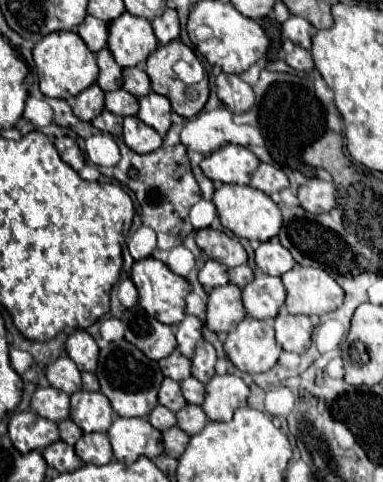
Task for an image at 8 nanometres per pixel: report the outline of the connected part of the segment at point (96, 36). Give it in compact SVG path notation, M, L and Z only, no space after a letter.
M86 16L84 22L76 28L76 32L80 34L80 38L86 42L86 46L92 52L98 52L102 48L106 48L106 40L108 40L108 26L106 22L94 18L94 16Z

